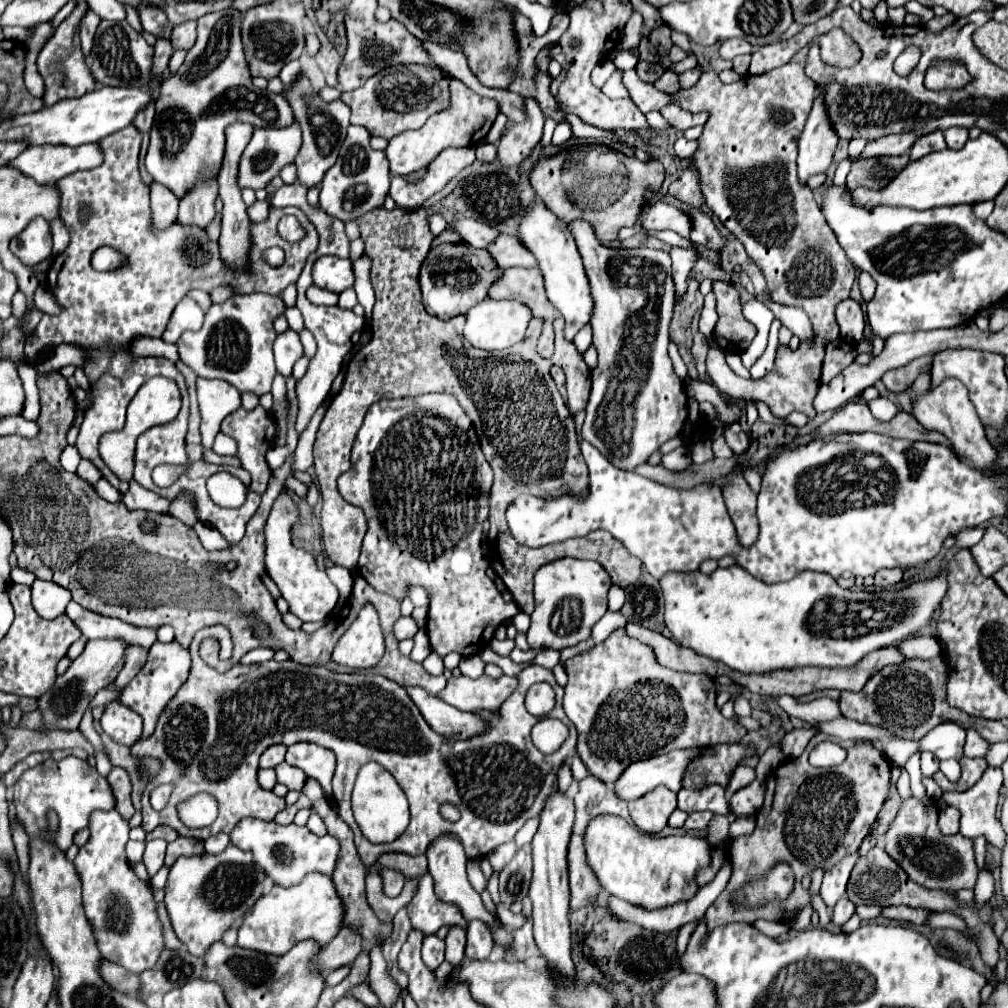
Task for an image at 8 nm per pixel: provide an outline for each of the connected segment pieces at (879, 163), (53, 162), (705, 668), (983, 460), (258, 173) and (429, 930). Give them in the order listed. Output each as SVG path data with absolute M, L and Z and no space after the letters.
M908 154L890 158L890 156L876 156L876 158L858 158L852 164L852 170L846 178L846 186L852 188L884 188L884 184L890 184L894 176L910 162Z
M42 144L42 148L26 148L16 160L10 162L10 166L18 168L26 176L32 176L38 184L54 184L70 172L90 170L98 164L102 164L102 148L98 148L98 144L82 144L78 148L62 148L62 144Z
M628 622L626 624L626 634L644 642L644 644L648 644L648 646L652 646L658 662L672 668L672 670L714 674L714 660L710 660L706 656L698 656L694 650L672 642L670 638L662 636L660 632L654 632L654 630L642 628L640 624Z
M946 378L940 386L928 390L926 394L918 394L912 400L912 414L926 428L942 432L952 442L958 456L964 456L970 466L974 466L978 470L994 470L994 472L1002 474L998 468L994 468L994 446L988 442L988 438L984 434L984 426L978 420L974 406L970 404L968 390L960 380Z
M294 122L290 128L284 130L272 130L272 128L256 128L246 150L240 156L240 166L238 166L238 186L244 188L252 188L252 190L262 190L270 184L270 180L274 176L278 176L278 172L282 170L282 166L294 162L296 152L300 150L300 142L302 142L302 134L298 124Z
M422 874L418 878L416 894L406 904L406 912L412 926L424 934L434 934L442 926L458 926L464 922L462 916L458 916L458 908L454 908L454 904L442 904L442 900L434 896L430 874Z

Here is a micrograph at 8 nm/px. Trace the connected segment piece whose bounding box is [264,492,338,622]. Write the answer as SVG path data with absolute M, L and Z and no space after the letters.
M282 492L272 504L270 516L266 520L266 572L278 584L282 598L288 602L290 612L302 622L320 622L326 620L338 602L338 590L328 580L326 572L320 572L316 558L292 544L292 528L300 522L300 512L296 502L288 492Z

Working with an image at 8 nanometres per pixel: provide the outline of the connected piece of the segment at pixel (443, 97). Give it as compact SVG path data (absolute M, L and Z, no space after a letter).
M396 64L392 68L380 70L362 88L344 92L342 102L352 108L352 118L350 118L352 124L366 126L372 136L382 136L390 140L392 136L404 130L420 128L428 120L428 116L446 108L448 106L448 82L444 80L440 70L412 66L412 64Z

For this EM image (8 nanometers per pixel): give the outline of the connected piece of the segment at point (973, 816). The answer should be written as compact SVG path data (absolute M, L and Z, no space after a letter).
M988 766L986 772L982 774L982 778L978 780L978 784L974 784L972 788L964 790L964 792L946 792L942 794L942 798L952 804L954 808L960 810L960 834L966 838L976 838L976 836L986 836L986 840L996 846L1002 848L1006 834L1002 832L1000 822L996 820L996 802L998 802L998 794L1002 788L1002 770L1000 768L992 768Z

